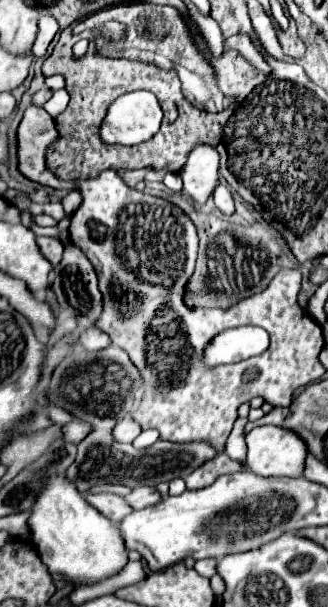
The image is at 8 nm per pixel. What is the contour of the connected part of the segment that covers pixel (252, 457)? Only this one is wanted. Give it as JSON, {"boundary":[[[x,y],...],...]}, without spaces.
{"boundary":[[[258,426],[246,436],[248,444],[248,468],[254,474],[262,476],[288,476],[288,478],[298,478],[304,474],[306,468],[306,458],[310,454],[306,440],[290,430],[290,428],[280,428],[280,426]]]}

